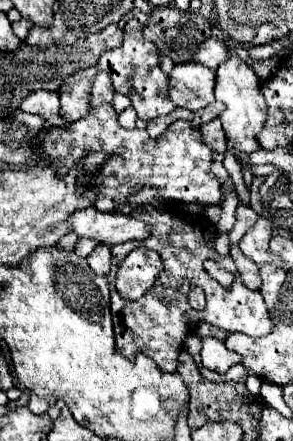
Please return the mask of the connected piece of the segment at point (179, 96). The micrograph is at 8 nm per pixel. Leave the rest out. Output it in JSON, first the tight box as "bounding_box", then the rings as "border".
{"bounding_box":[169,62,217,112],"border":[[[195,62],[177,64],[169,76],[169,96],[175,106],[197,112],[215,102],[215,80],[217,76],[211,68],[199,66]]]}

